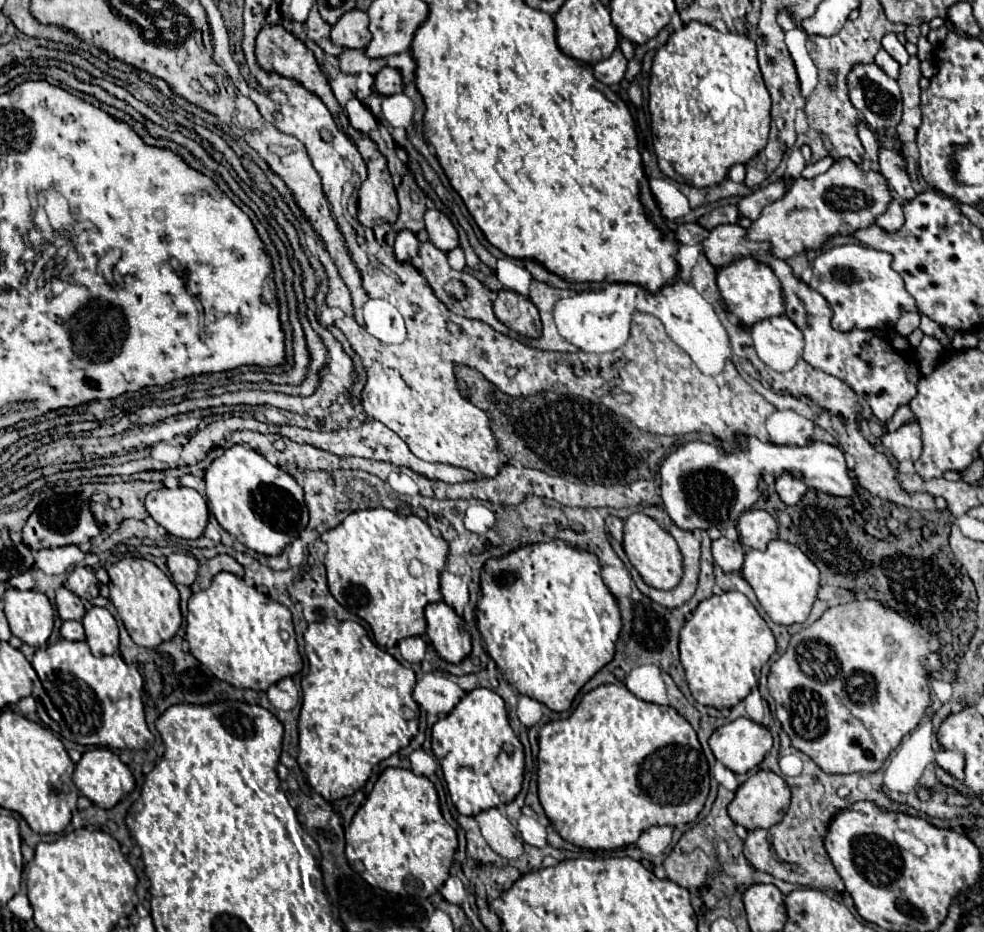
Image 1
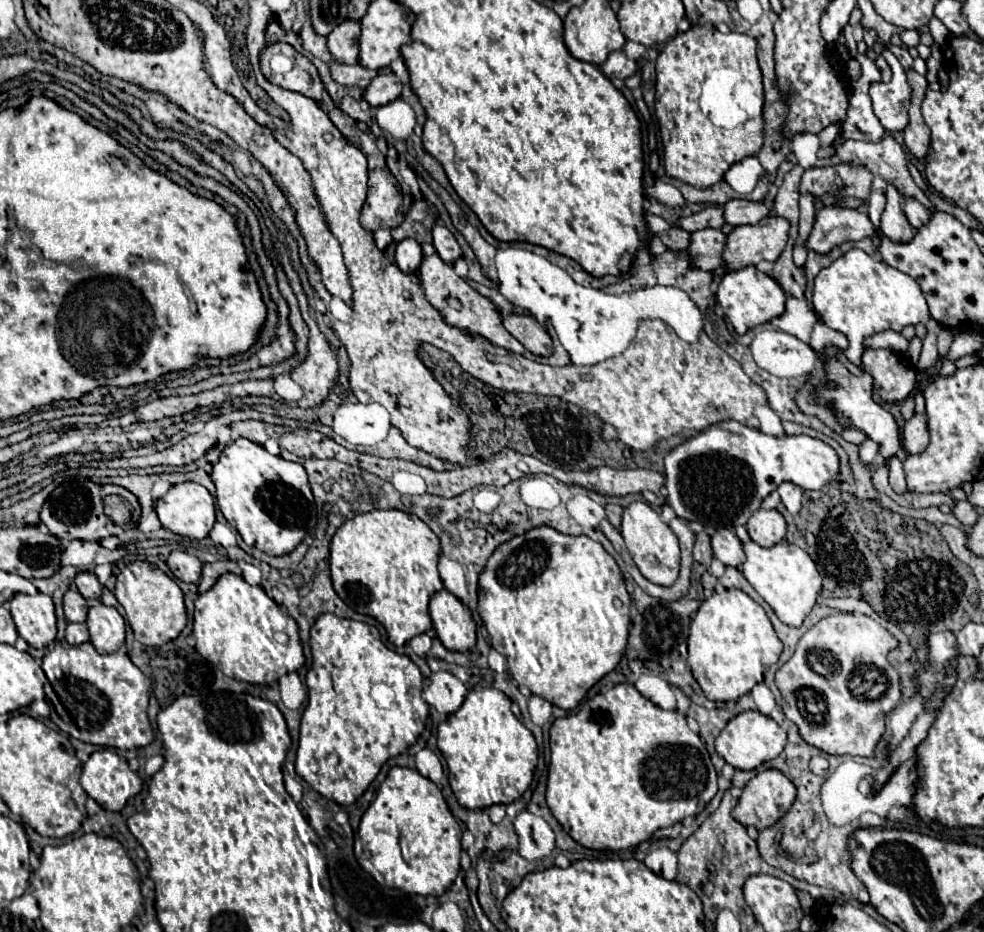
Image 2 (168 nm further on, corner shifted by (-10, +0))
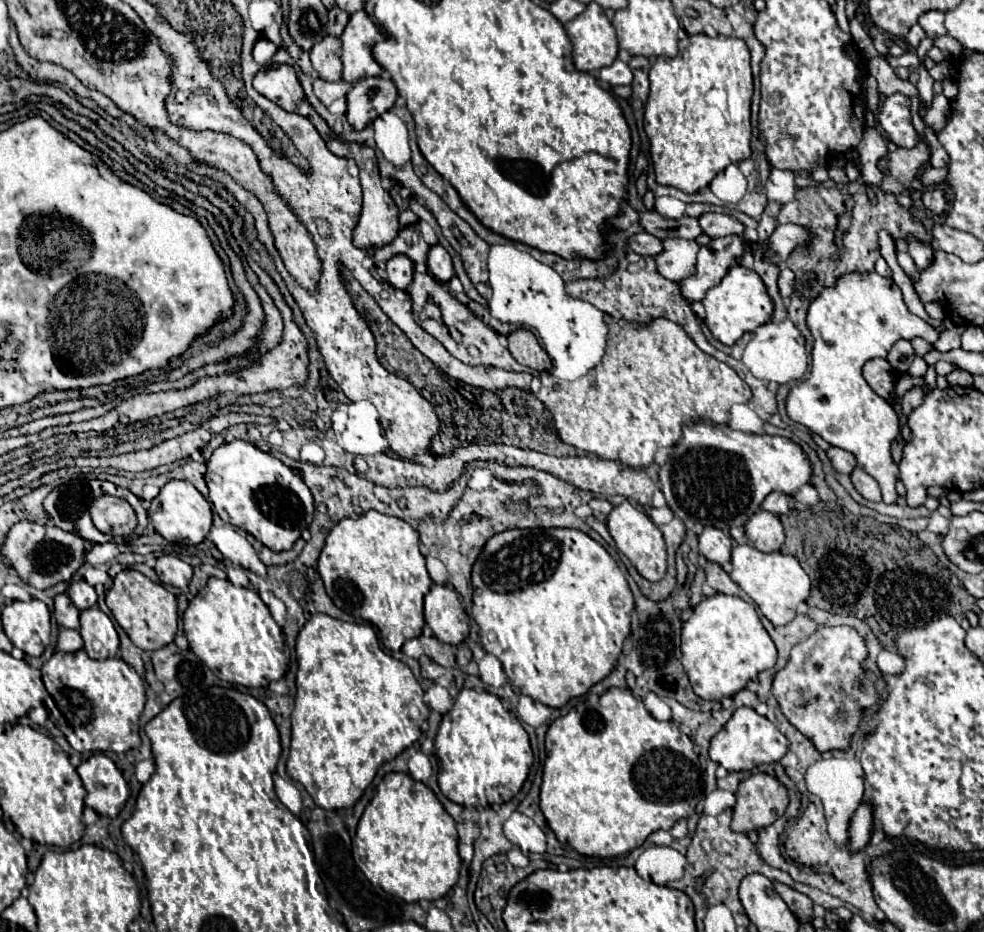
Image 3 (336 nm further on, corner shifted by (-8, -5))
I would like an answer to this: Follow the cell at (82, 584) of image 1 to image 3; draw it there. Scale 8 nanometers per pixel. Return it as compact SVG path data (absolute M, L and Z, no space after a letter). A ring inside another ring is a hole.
M78 580L78 582L72 582L70 588L68 588L68 596L70 600L74 602L74 606L78 610L86 610L86 608L92 608L96 604L96 590L86 582L86 580Z

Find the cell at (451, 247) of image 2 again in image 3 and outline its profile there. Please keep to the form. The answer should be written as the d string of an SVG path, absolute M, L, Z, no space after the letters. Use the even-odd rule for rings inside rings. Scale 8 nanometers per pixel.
M434 244L430 246L430 254L428 254L428 272L438 278L440 282L448 282L454 276L454 266L452 266L452 258L446 252L444 246Z

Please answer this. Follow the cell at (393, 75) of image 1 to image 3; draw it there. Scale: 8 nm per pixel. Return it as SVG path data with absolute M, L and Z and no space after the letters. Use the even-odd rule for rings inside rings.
M362 78L348 92L348 122L354 130L362 130L382 112L390 110L398 98L396 84L384 78Z

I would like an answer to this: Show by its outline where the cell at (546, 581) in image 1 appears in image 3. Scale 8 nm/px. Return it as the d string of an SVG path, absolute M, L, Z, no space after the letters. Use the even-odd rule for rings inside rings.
M534 528L534 530L506 530L506 532L500 532L500 534L492 536L486 542L482 554L478 556L478 560L472 568L472 586L474 586L472 618L480 626L480 638L482 638L484 650L494 654L502 662L502 668L504 668L506 676L510 678L510 684L520 694L530 696L530 698L546 704L546 706L562 708L568 700L586 694L594 684L604 680L614 670L616 660L622 652L624 638L630 632L632 612L634 612L634 596L632 596L630 586L628 586L624 574L620 572L616 560L598 542L594 542L588 534L584 534L580 530L570 530L570 528L548 528L548 530Z

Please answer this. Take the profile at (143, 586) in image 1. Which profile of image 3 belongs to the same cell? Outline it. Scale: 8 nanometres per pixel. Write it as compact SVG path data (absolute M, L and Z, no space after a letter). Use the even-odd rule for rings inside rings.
M124 568L114 578L114 586L106 594L106 604L112 610L116 622L124 628L124 632L140 650L158 650L174 640L174 634L178 630L176 596L168 592L162 584L146 578L142 572Z

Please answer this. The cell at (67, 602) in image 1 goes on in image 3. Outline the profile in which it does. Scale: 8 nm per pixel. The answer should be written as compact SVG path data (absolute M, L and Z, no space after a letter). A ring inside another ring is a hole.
M58 594L54 598L54 616L56 622L64 628L72 628L72 630L80 628L80 610L72 604L72 600L66 594Z

